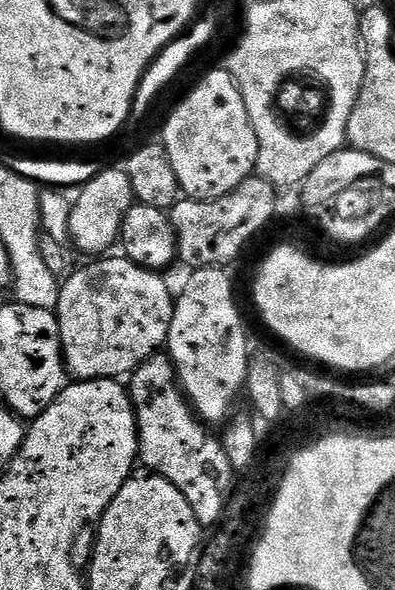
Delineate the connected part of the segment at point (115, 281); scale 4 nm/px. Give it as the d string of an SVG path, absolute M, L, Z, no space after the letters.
M100 257L95 261L88 261L85 267L77 266L60 284L58 305L54 310L62 337L64 366L69 376L76 381L119 380L121 377L131 376L137 367L157 354L168 342L174 291L168 288L165 276L156 271L147 271L127 257L108 258L112 257Z

